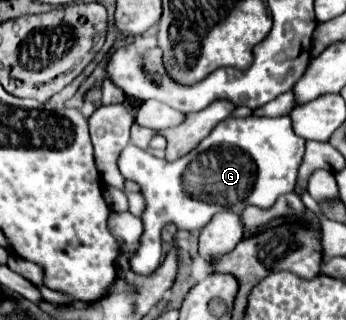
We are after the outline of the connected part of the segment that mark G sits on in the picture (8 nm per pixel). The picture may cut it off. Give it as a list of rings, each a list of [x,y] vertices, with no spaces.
[[[290,116],[226,118],[192,152],[174,162],[126,146],[118,158],[118,168],[126,180],[140,186],[146,204],[140,216],[144,232],[130,258],[132,272],[150,276],[160,266],[160,232],[168,224],[178,226],[178,230],[200,230],[214,214],[226,212],[228,204],[234,214],[242,214],[248,206],[272,208],[280,196],[294,190],[302,156],[304,140],[292,130]]]

